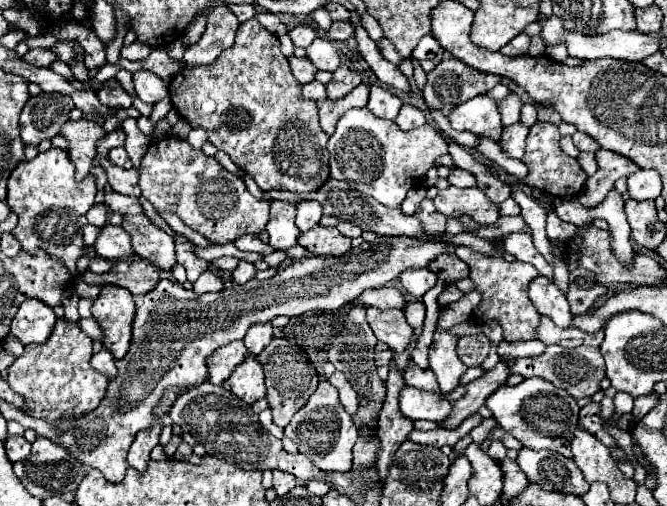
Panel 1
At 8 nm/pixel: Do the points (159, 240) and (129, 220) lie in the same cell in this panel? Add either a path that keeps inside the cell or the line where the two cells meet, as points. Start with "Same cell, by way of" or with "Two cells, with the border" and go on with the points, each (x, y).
Same cell, by way of (142, 229)

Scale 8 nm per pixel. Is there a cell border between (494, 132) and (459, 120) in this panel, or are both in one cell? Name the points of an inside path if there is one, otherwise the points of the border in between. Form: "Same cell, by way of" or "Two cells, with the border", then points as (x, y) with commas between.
Same cell, by way of (477, 117)

